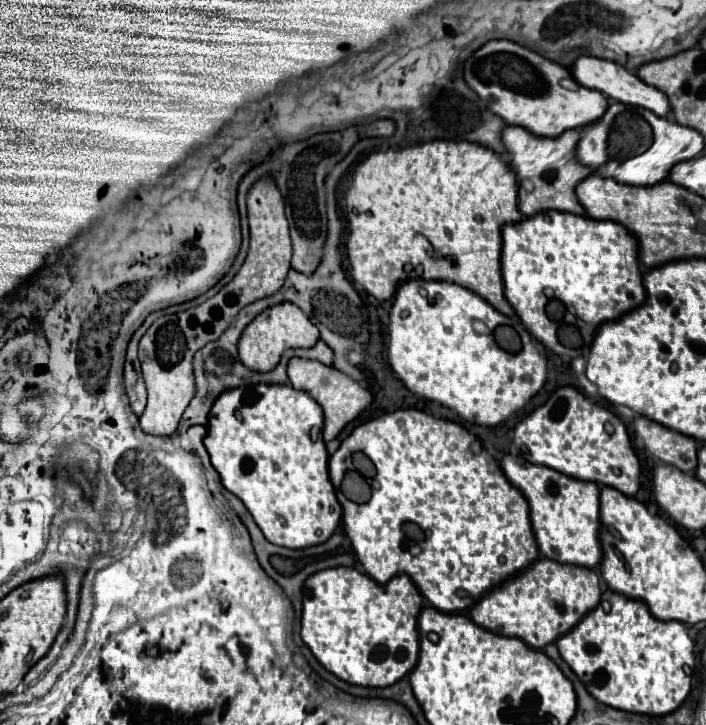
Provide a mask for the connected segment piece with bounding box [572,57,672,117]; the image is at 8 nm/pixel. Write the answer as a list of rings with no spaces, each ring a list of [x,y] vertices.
[[[580,57],[574,67],[574,77],[576,81],[582,81],[582,85],[586,85],[588,89],[596,89],[596,91],[602,91],[604,95],[616,99],[616,101],[622,101],[626,105],[634,105],[634,107],[644,107],[644,109],[650,109],[654,111],[658,117],[668,117],[672,107],[670,107],[670,101],[668,97],[658,91],[656,87],[652,85],[646,85],[638,75],[630,73],[628,69],[624,69],[622,65],[614,63],[614,61],[606,61],[606,59],[598,59],[598,57]]]

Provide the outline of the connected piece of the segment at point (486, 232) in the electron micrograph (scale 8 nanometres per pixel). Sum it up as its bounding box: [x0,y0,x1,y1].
[346,141,522,315]

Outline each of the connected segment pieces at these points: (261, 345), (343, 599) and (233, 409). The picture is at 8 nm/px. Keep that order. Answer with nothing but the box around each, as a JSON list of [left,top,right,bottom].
[[238,303,320,373],[300,567,422,687],[204,385,342,549]]

